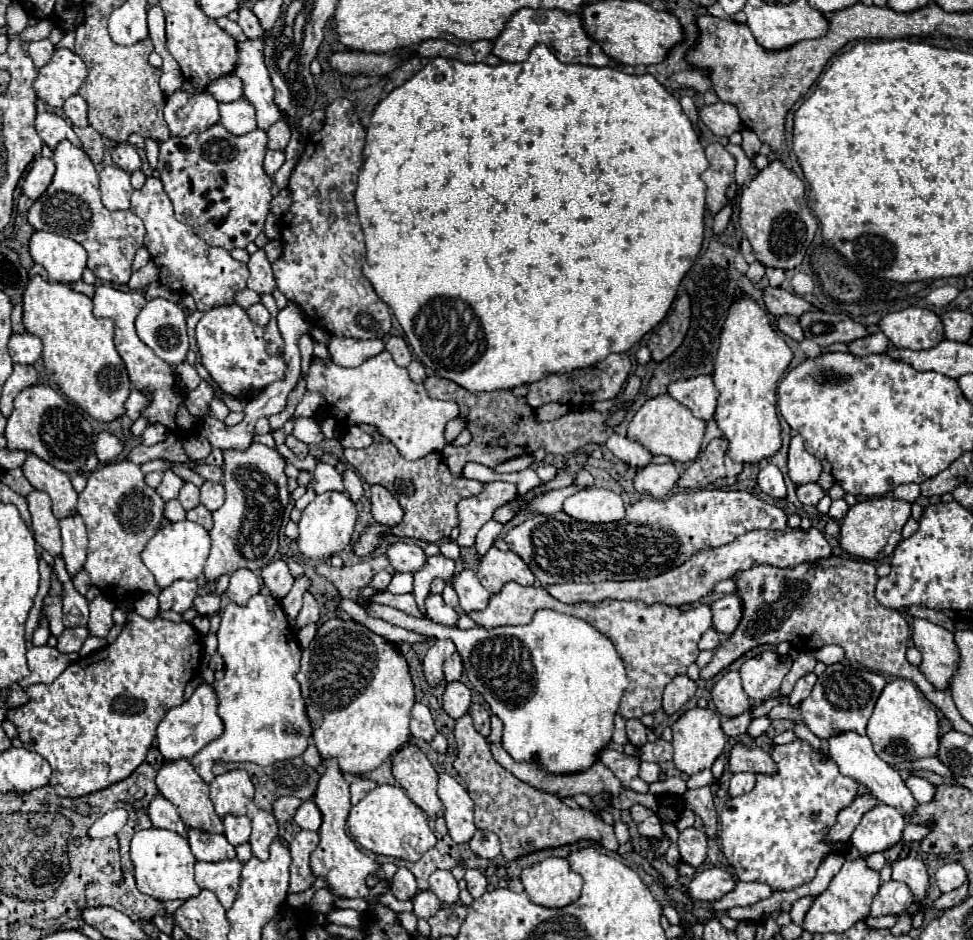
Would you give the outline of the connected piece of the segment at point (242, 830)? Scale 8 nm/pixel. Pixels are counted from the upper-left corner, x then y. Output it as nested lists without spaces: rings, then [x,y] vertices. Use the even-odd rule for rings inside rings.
[[[224,817],[224,835],[230,845],[242,845],[250,839],[250,819],[248,817]]]

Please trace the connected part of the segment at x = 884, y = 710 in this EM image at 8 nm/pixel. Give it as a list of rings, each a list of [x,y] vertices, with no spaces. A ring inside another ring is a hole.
[[[894,679],[882,689],[872,717],[866,725],[876,755],[888,765],[912,761],[920,757],[934,757],[938,751],[938,711],[908,679]]]

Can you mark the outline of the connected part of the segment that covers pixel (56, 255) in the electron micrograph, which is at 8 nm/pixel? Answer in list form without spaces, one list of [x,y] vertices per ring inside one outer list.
[[[34,231],[30,239],[30,255],[34,263],[40,263],[48,271],[50,281],[66,285],[82,279],[88,257],[86,249],[76,241],[46,231]]]

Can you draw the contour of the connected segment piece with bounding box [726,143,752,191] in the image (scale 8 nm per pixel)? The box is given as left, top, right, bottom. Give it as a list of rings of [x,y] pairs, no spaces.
[[[726,145],[726,151],[728,153],[732,153],[734,157],[736,157],[736,191],[740,191],[740,187],[748,181],[748,171],[750,171],[750,167],[752,167],[752,161],[744,155],[744,151],[742,151],[742,147],[740,145]]]

